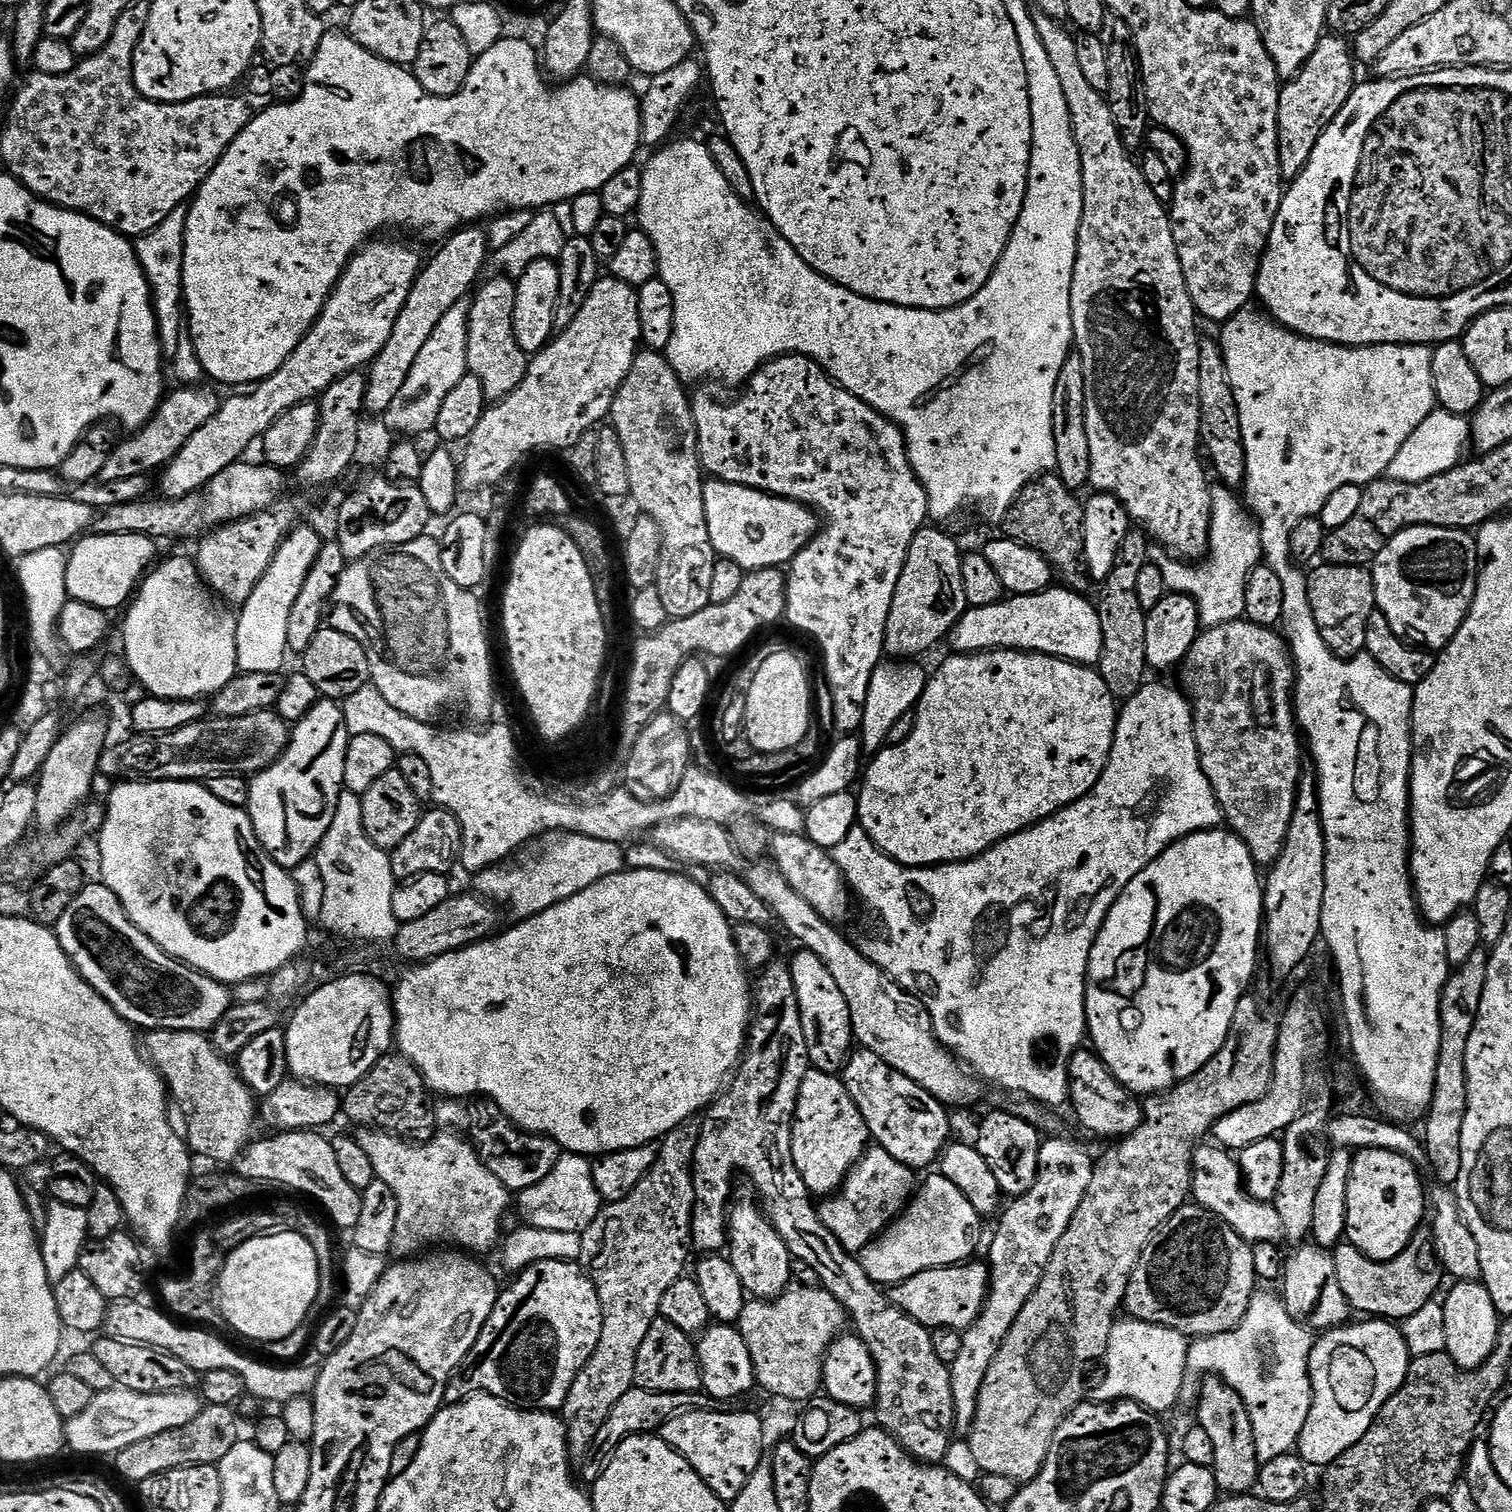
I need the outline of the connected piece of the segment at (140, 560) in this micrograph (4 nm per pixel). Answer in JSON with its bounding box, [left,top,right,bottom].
[66,536,157,610]

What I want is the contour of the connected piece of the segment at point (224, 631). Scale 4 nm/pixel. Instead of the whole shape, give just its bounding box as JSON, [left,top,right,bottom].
[123,556,238,700]

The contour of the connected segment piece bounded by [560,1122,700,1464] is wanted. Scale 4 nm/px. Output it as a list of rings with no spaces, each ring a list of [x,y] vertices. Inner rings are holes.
[[[689,1122],[666,1133],[659,1145],[660,1153],[649,1170],[648,1176],[613,1204],[604,1204],[594,1222],[579,1237],[579,1263],[589,1280],[596,1288],[602,1306],[602,1338],[598,1342],[596,1352],[586,1362],[586,1366],[574,1378],[574,1386],[570,1386],[570,1394],[566,1394],[566,1402],[560,1411],[564,1424],[565,1440],[571,1463],[582,1461],[591,1453],[594,1437],[602,1428],[602,1422],[610,1416],[610,1412],[626,1394],[626,1390],[634,1387],[634,1366],[638,1358],[638,1346],[642,1346],[642,1338],[646,1338],[646,1330],[660,1316],[662,1298],[674,1282],[685,1275],[684,1263],[690,1253],[690,1231],[692,1220],[692,1202],[695,1192],[692,1186],[692,1158],[700,1141],[700,1130],[695,1123]]]

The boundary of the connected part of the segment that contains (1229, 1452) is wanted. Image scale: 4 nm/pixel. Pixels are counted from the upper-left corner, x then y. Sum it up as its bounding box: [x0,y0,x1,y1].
[1195,1376,1261,1496]

